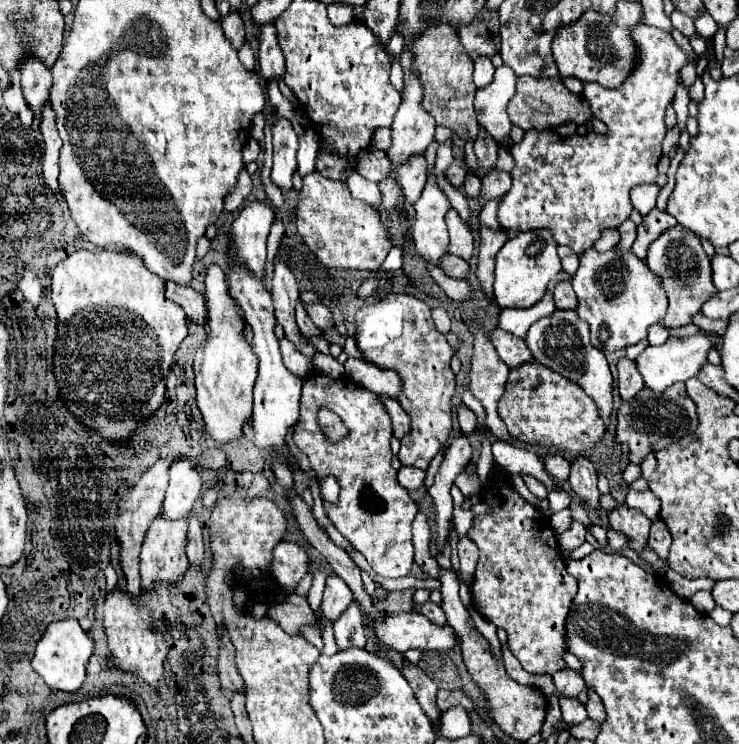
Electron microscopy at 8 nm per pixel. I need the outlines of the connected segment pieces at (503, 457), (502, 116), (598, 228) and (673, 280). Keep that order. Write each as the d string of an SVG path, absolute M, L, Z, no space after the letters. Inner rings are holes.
M495 441L493 443L493 457L495 457L495 463L503 471L507 471L507 473L519 473L519 475L521 473L533 475L533 477L537 477L547 487L547 491L555 489L555 481L545 471L543 461L533 451L515 447L515 445L505 443L505 441Z
M507 65L495 71L493 83L479 89L475 95L477 123L501 145L511 131L511 121L507 117L507 103L515 93L517 75Z
M633 25L629 33L637 41L637 61L627 81L615 89L595 83L585 83L583 87L583 97L589 101L593 115L605 119L607 133L589 131L585 135L559 137L557 131L539 133L531 129L521 143L509 147L515 167L511 169L513 185L497 207L501 229L511 233L549 229L559 245L567 245L581 255L593 247L601 231L615 229L629 219L633 211L629 191L633 185L655 183L661 141L667 133L667 105L675 97L679 71L689 61L697 63L699 57L691 59L663 29ZM553 147L561 147L561 155L555 155Z
M681 225L665 231L657 241L653 241L649 245L645 263L661 279L663 291L667 293L669 309L667 309L663 323L669 329L691 323L693 315L701 311L701 305L717 293L717 289L711 281L711 261L705 255L699 237L695 233L683 229Z

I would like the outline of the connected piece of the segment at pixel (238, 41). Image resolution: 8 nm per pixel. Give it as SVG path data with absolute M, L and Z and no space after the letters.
M231 11L229 15L221 17L221 19L219 19L219 23L221 23L221 27L223 27L225 37L231 41L233 49L235 49L235 51L239 51L239 49L241 49L241 45L245 43L245 25L243 25L241 13Z

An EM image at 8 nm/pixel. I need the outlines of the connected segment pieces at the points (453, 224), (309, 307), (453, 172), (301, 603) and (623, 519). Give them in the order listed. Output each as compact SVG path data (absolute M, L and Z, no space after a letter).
M455 209L447 211L445 223L447 223L447 229L449 229L449 237L451 237L451 243L449 243L449 249L447 249L449 255L455 255L455 257L469 261L473 257L473 251L475 251L475 241L471 237L467 225L459 219Z
M303 303L307 317L321 329L321 331L329 331L329 327L333 325L329 319L329 309L323 303Z
M453 161L453 165L447 169L447 181L455 187L461 187L465 183L465 173L467 173L467 167L459 161Z
M289 595L283 603L271 605L265 613L267 617L271 617L271 621L279 623L287 633L291 635L299 635L299 627L301 625L309 625L313 623L313 611L307 603L305 597L299 595Z
M619 505L609 515L609 525L613 531L623 533L629 539L629 547L637 553L641 553L647 545L647 535L651 521L637 509L631 509L627 505Z

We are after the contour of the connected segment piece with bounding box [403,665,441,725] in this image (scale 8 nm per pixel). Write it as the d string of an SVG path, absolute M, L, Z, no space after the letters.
M407 665L403 669L403 675L405 679L409 681L413 693L417 695L417 701L421 703L423 711L427 713L427 717L431 719L433 725L437 725L437 719L439 719L439 709L435 705L435 695L437 695L437 685L415 665Z

